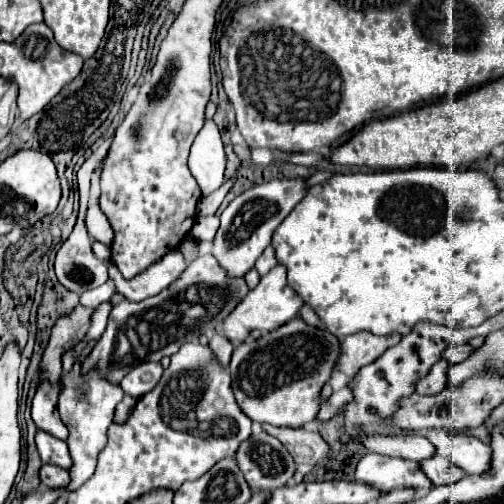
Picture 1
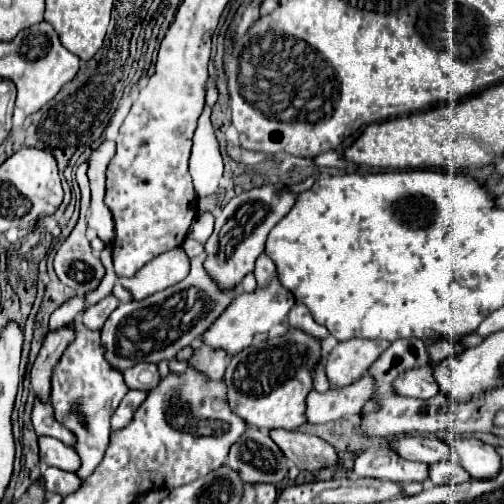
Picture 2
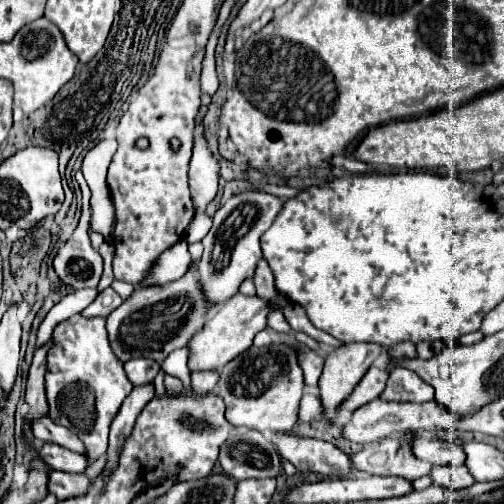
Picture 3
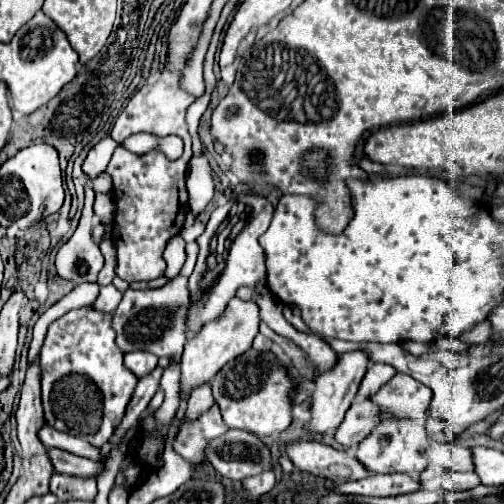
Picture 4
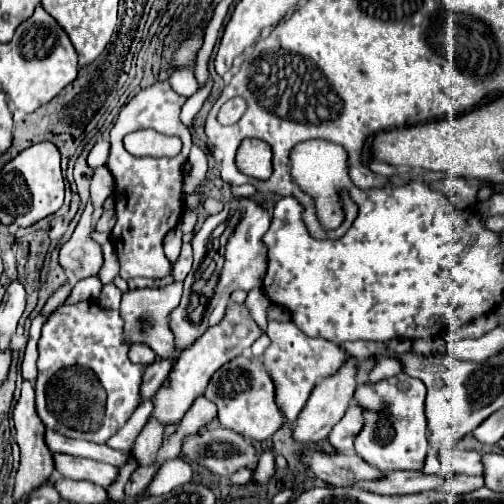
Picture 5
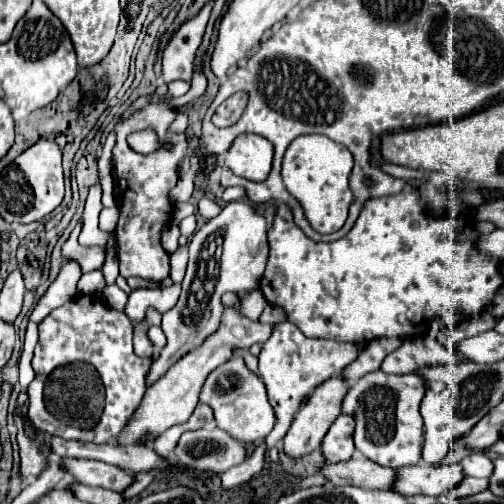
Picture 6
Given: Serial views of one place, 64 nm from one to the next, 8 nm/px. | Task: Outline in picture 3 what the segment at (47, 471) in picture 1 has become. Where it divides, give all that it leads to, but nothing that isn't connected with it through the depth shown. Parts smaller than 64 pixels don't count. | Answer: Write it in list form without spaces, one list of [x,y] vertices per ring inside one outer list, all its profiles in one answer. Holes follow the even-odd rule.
[[[50,470],[48,478],[50,478],[48,480],[48,490],[54,496],[58,496],[58,500],[84,494],[88,490],[88,486],[90,486],[88,484],[90,482],[88,474],[64,474],[64,472]]]

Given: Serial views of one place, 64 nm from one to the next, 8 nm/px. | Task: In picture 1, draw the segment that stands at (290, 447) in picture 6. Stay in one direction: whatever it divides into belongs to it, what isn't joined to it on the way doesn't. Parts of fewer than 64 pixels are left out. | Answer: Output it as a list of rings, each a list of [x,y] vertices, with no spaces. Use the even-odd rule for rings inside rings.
[[[356,332],[348,336],[342,342],[342,356],[338,360],[338,370],[346,372],[350,378],[356,376],[356,372],[374,362],[380,354],[384,354],[386,348],[394,344],[390,340],[392,336],[372,336],[370,332]]]

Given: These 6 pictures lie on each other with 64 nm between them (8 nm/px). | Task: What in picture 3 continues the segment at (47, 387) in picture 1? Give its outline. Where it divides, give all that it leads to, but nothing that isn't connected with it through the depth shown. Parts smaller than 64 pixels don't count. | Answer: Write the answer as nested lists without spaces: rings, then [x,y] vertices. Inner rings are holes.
[[[48,414],[40,416],[40,420],[36,420],[36,424],[32,424],[32,432],[34,432],[36,440],[40,440],[40,442],[56,442],[68,450],[84,454],[84,444],[78,440],[78,436],[72,430],[68,430],[60,424],[54,424]]]

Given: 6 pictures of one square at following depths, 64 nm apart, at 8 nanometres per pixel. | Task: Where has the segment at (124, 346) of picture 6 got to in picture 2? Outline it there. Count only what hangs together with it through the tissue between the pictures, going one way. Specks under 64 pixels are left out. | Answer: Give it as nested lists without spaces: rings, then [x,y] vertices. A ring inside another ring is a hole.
[[[74,320],[72,324],[76,328],[76,340],[66,348],[62,360],[54,368],[52,406],[56,412],[56,420],[72,430],[72,434],[76,436],[74,450],[78,452],[82,462],[76,470],[76,476],[80,480],[86,480],[106,452],[110,436],[110,416],[118,408],[128,388],[122,374],[106,362],[104,348],[100,344],[100,332],[88,330],[80,320]]]

